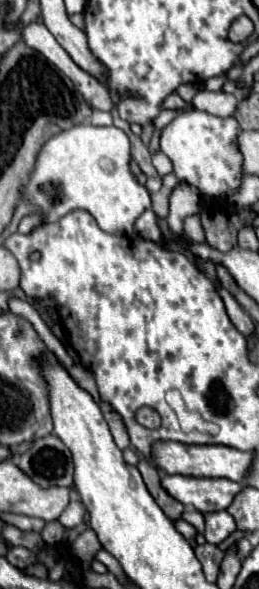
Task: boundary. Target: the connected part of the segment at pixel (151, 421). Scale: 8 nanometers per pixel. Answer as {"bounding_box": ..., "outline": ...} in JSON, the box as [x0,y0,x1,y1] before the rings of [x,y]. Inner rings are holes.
{"bounding_box":[135,407,161,429],"outline":[[[142,407],[135,413],[136,421],[150,429],[159,428],[161,417],[158,412],[149,407]]]}

